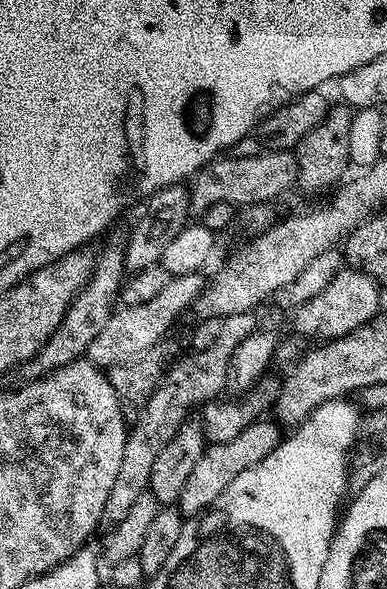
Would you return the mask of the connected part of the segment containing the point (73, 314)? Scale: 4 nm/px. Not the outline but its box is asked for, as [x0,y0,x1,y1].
[34,250,125,373]

